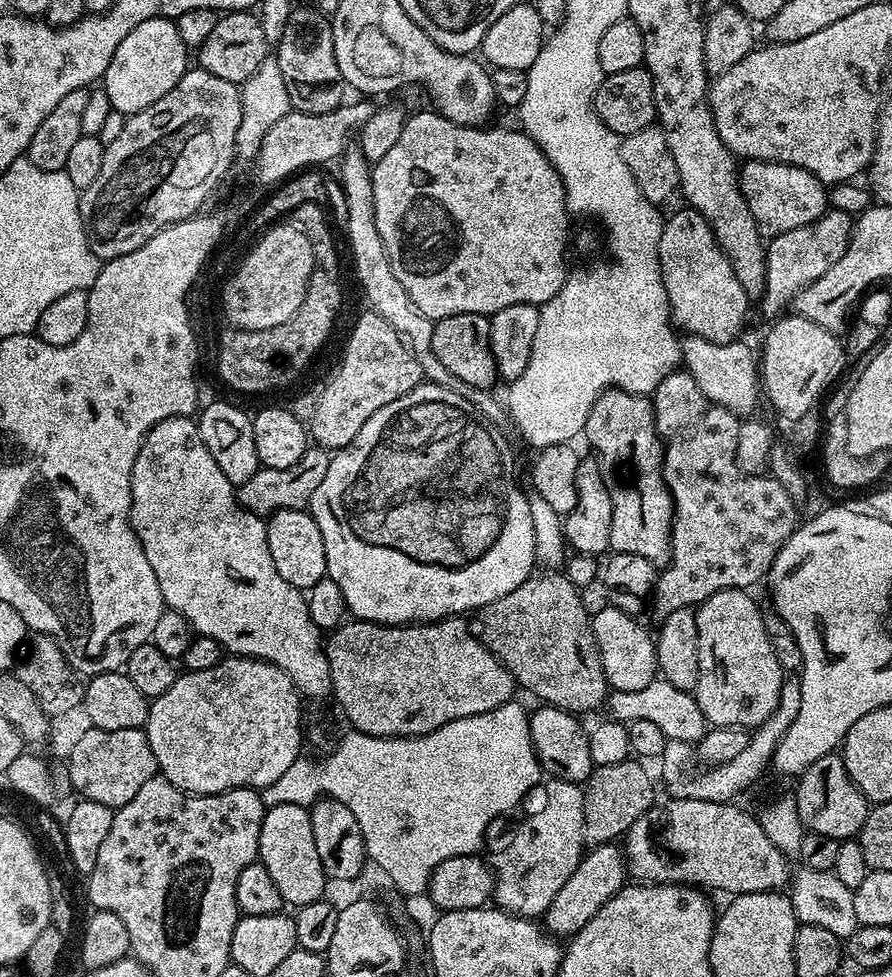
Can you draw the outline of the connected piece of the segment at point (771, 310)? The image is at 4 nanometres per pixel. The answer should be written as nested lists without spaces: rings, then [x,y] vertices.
[[[832,208],[825,212],[822,218],[810,222],[810,226],[798,226],[798,230],[786,230],[786,234],[771,237],[766,244],[768,249],[766,254],[766,286],[758,301],[761,314],[772,316],[771,318],[779,317],[787,309],[784,307],[787,304],[789,307],[804,287],[814,283],[818,278],[822,278],[822,274],[826,274],[826,270],[830,270],[830,266],[834,266],[834,262],[838,262],[838,258],[842,258],[842,254],[846,254],[846,246],[852,237],[853,223],[853,217],[849,213]]]

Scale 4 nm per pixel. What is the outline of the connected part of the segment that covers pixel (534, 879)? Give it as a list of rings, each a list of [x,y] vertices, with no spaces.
[[[549,779],[547,783],[543,785],[544,805],[517,826],[508,845],[490,860],[490,867],[496,877],[495,907],[511,912],[513,916],[543,917],[550,902],[554,902],[554,897],[558,895],[558,890],[562,890],[570,874],[574,874],[586,851],[582,834],[583,787],[565,780]]]

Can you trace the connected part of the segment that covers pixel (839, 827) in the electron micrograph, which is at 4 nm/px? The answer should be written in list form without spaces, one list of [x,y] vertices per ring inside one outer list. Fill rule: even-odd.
[[[833,754],[818,758],[795,781],[794,795],[798,814],[809,832],[826,834],[826,838],[839,841],[859,837],[868,817],[870,801],[854,786],[850,774],[846,774],[843,755]],[[797,783],[797,784],[796,784]]]

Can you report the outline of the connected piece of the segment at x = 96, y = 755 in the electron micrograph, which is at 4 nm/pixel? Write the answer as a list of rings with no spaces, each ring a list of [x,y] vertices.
[[[85,727],[85,732],[68,752],[68,780],[86,800],[102,802],[113,810],[126,806],[145,782],[157,775],[154,750],[150,750],[148,733],[144,728],[134,730],[102,730]]]

